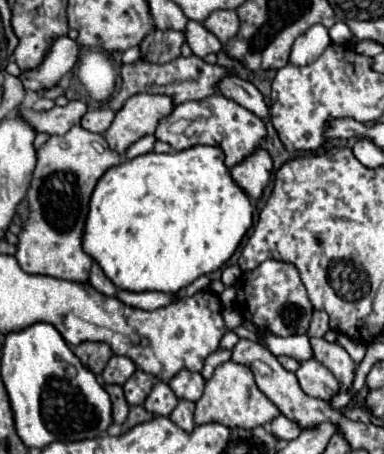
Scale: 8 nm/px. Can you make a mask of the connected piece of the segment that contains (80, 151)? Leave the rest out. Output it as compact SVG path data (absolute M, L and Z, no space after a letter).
M72 126L64 136L50 136L44 142L44 146L40 148L40 162L36 164L34 178L26 194L26 200L30 204L30 216L22 226L22 232L18 234L20 242L18 242L16 260L24 272L46 274L62 280L72 280L72 282L88 282L92 260L82 250L82 224L86 222L88 202L94 192L94 184L108 168L118 164L120 164L120 156L116 152L110 152L104 136L88 132L82 126Z

